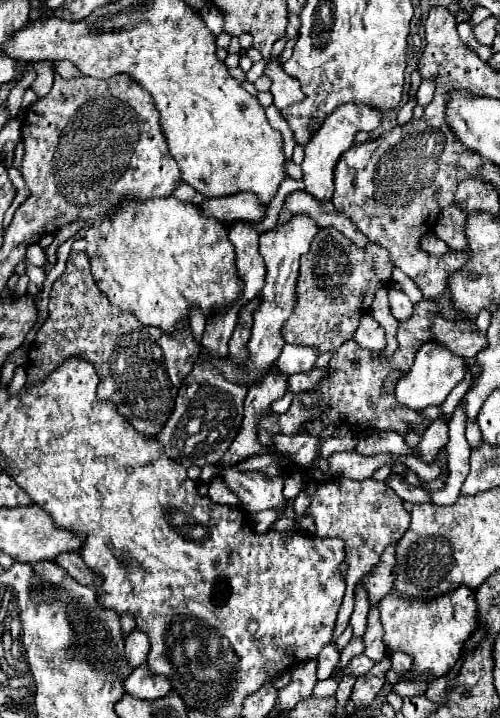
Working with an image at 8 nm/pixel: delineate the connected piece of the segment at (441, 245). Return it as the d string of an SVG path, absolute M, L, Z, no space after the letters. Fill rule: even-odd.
M428 233L424 239L422 239L422 249L430 255L444 255L448 251L448 245L438 239L434 233Z

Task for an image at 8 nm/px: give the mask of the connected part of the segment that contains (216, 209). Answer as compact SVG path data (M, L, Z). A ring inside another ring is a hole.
M236 193L218 199L206 199L200 207L204 213L214 215L218 221L226 225L238 219L258 223L266 215L266 207L260 205L260 201L252 193Z

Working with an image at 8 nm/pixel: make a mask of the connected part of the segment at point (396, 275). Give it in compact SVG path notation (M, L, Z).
M394 269L394 273L392 273L392 287L404 291L404 293L412 299L414 305L419 303L423 298L422 291L414 285L414 281L412 281L408 275L404 275L400 269Z

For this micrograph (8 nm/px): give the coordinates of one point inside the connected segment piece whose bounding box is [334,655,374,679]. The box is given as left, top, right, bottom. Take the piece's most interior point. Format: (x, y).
(359, 665)

